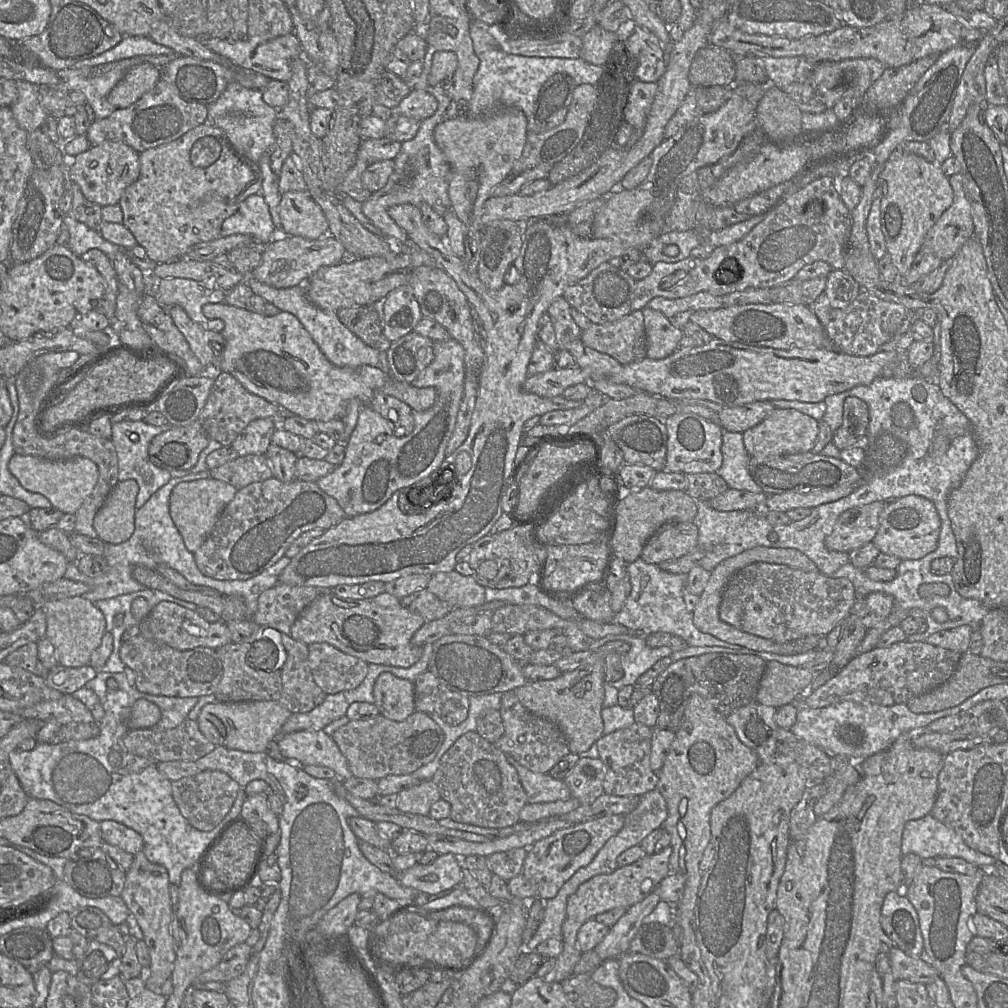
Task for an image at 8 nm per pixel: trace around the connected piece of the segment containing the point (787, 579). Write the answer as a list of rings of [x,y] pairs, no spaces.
[[[756,562],[730,578],[722,595],[719,617],[741,631],[784,643],[808,635],[826,636],[846,617],[855,600],[854,586],[847,578]]]

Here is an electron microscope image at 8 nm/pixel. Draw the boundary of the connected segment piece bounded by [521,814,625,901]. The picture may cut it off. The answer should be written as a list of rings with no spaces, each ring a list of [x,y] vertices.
[[[618,814],[558,830],[527,849],[521,874],[535,882],[538,899],[543,901],[552,899],[567,880],[594,859],[607,840],[623,828],[624,823],[625,815]]]

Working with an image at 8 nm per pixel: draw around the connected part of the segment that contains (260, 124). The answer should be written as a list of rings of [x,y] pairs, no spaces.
[[[232,82],[221,96],[207,107],[207,122],[222,129],[232,147],[250,161],[257,163],[273,148],[275,142],[273,128],[278,111],[263,100],[262,91],[248,89],[237,82]]]

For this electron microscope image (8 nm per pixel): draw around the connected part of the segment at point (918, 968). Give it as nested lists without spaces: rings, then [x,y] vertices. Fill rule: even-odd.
[[[894,946],[890,950],[889,959],[895,980],[906,980],[927,985],[939,977],[938,971],[924,956],[912,957]]]

